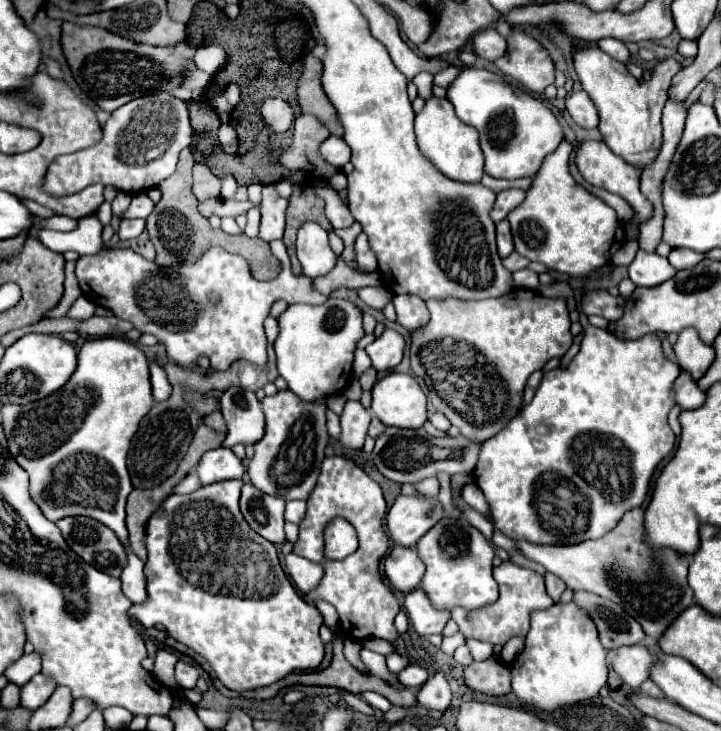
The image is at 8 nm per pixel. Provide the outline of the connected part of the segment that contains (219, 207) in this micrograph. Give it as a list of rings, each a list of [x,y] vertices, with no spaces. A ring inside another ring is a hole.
[[[208,198],[208,200],[198,202],[198,210],[206,218],[210,218],[210,216],[218,216],[218,218],[232,216],[232,218],[236,218],[246,208],[242,208],[242,202],[228,202],[224,198]]]

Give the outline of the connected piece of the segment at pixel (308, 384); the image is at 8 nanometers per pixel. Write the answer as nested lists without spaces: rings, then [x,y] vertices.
[[[328,298],[322,306],[292,304],[280,318],[280,334],[274,342],[278,372],[288,388],[302,400],[340,394],[352,380],[352,362],[358,340],[364,336],[362,310],[348,300]]]

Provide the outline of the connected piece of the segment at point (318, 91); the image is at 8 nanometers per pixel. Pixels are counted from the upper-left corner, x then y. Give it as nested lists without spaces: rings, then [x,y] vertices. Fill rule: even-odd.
[[[308,54],[304,58],[304,72],[298,80],[298,102],[302,112],[316,116],[334,136],[342,136],[342,124],[338,120],[338,114],[332,106],[332,102],[328,100],[328,96],[324,94],[322,82],[322,62],[320,58],[314,58],[312,54]]]

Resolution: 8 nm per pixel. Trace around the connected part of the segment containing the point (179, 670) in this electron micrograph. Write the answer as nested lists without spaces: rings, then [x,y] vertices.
[[[182,660],[178,662],[178,666],[176,666],[176,680],[178,680],[180,688],[194,688],[198,676],[200,676],[200,672],[198,672],[196,666],[186,664]]]

